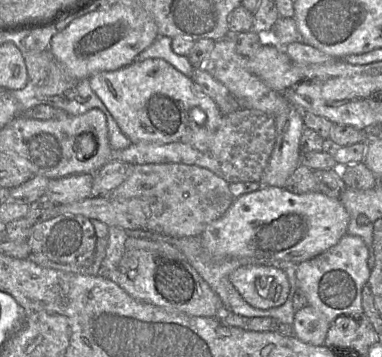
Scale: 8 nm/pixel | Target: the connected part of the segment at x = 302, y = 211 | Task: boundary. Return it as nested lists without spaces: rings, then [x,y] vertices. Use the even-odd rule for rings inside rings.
[[[261,186],[257,191],[235,198],[221,217],[212,221],[200,236],[192,237],[200,237],[204,251],[215,261],[224,258],[253,257],[301,263],[336,245],[347,234],[349,221],[348,212],[337,198],[328,197],[319,191],[294,194],[282,187]]]

